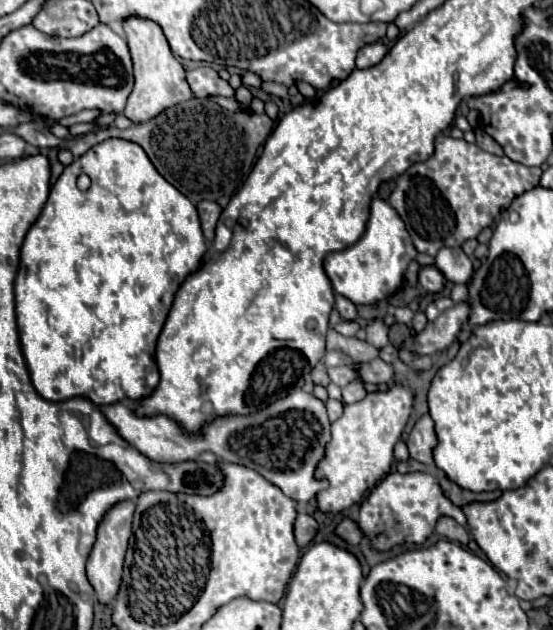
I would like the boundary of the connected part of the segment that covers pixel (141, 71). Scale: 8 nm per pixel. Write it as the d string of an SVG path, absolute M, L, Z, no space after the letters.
M130 17L130 21L124 21L122 27L124 27L126 41L128 41L128 47L132 53L134 79L136 79L134 91L128 97L124 115L132 123L146 123L146 121L154 119L156 115L160 115L164 109L192 99L190 87L184 77L184 69L172 55L162 29L158 29L158 25L154 25L154 21L142 21L140 17Z

